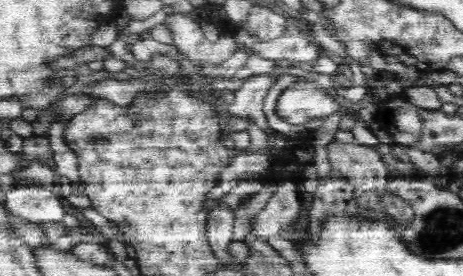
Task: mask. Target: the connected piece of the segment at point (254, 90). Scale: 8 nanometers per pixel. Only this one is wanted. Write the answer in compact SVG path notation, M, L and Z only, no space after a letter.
M282 61L273 71L268 74L260 74L260 76L251 76L245 81L240 88L235 91L234 100L230 104L224 105L224 115L228 124L222 125L217 140L222 141L232 136L233 128L231 128L232 118L248 117L260 130L266 132L270 136L282 136L282 133L276 132L270 128L266 114L264 114L264 97L268 89L274 84L272 76L274 74L284 74L292 64L288 61Z

